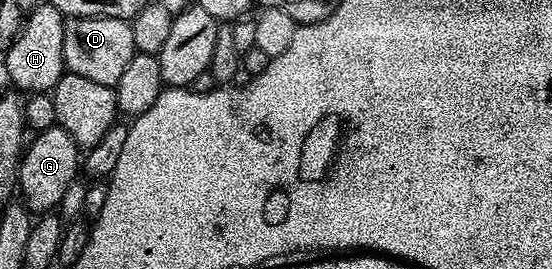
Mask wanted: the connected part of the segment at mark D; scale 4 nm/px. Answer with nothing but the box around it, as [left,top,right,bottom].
[63,17,136,87]

